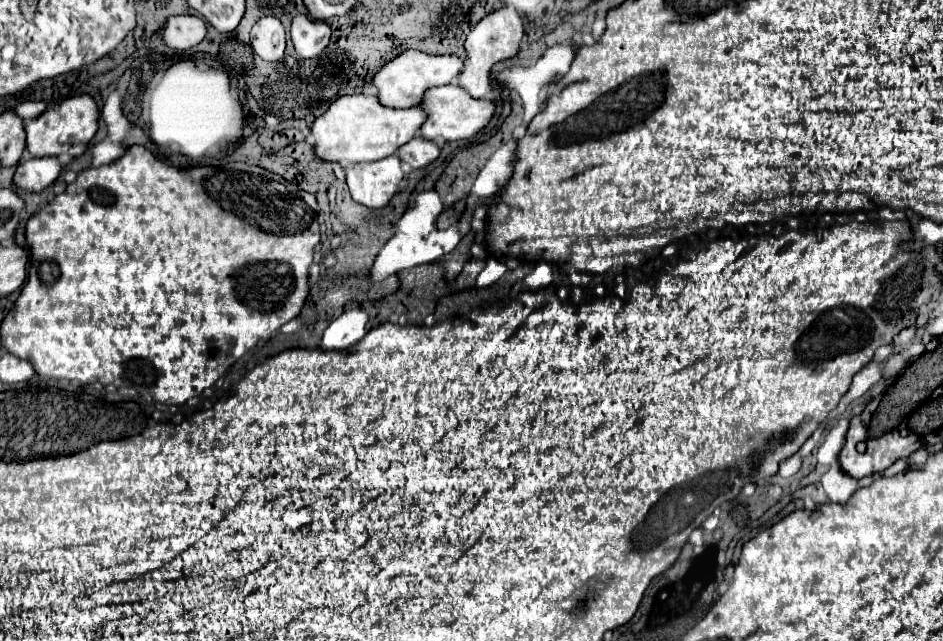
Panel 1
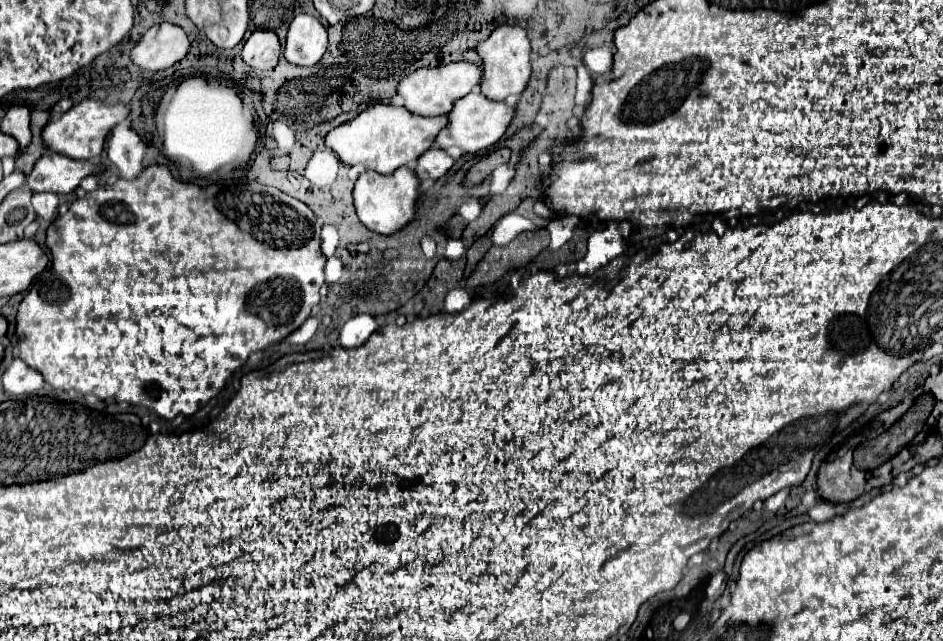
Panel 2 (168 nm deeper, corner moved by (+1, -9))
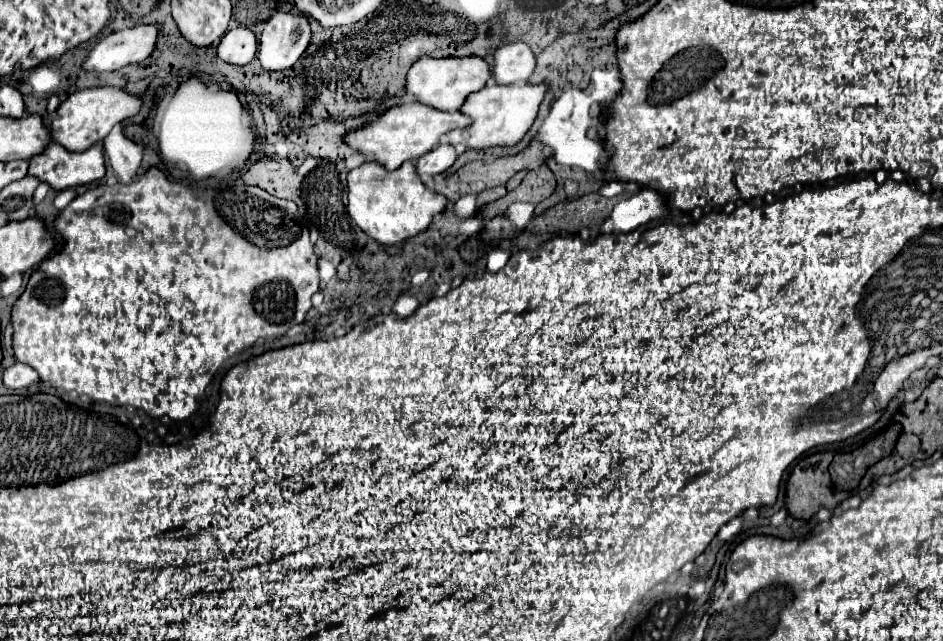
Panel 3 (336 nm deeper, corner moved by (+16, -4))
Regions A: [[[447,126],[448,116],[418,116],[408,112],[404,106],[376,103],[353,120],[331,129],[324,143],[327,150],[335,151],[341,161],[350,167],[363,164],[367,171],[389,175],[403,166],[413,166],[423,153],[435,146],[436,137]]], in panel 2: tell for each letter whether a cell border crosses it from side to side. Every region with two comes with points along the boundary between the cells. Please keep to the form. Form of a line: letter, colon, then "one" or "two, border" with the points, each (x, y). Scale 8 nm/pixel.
A: one

